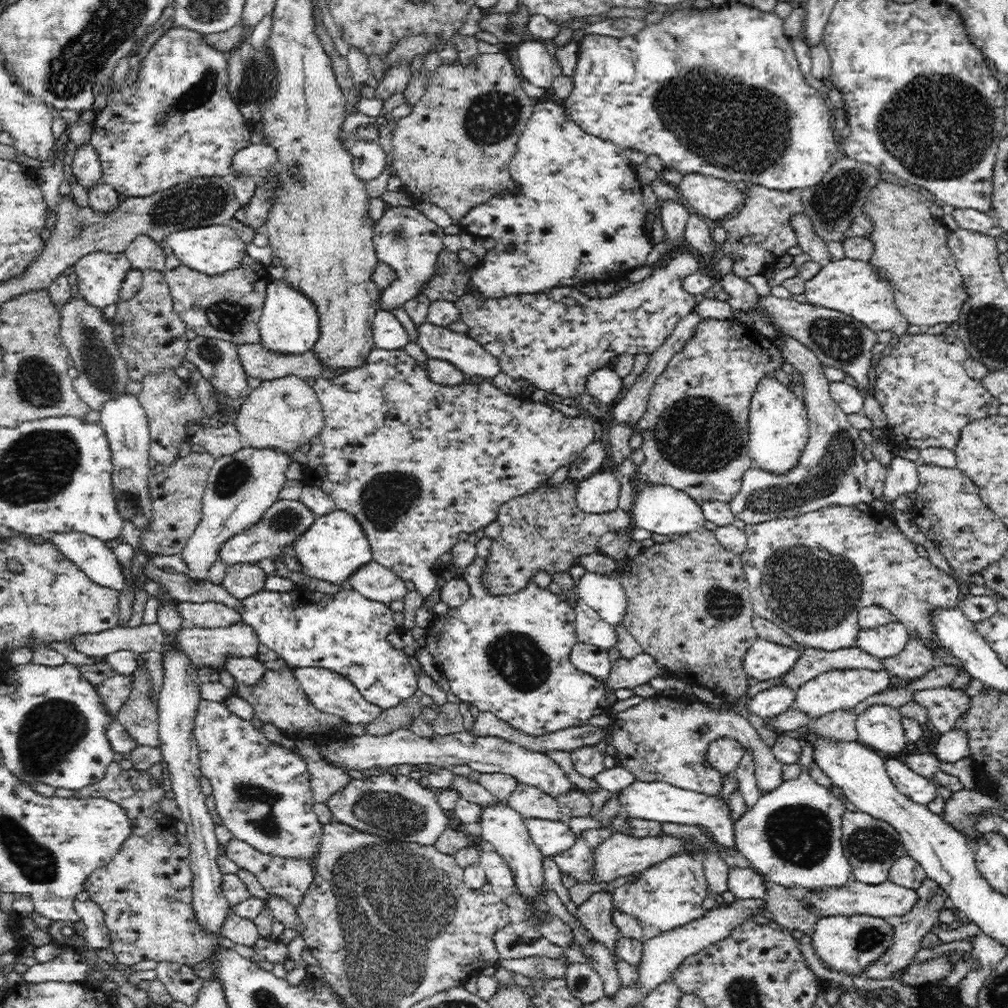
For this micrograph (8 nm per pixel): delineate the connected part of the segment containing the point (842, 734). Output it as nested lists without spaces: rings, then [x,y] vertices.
[[[853,709],[826,714],[818,719],[812,719],[807,728],[816,735],[825,735],[836,741],[854,741],[858,735],[855,732],[857,716]]]

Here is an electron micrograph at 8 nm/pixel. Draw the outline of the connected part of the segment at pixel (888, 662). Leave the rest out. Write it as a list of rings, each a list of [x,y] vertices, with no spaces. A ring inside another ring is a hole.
[[[910,638],[897,656],[884,659],[885,671],[890,676],[915,681],[935,667],[936,655],[916,638]]]

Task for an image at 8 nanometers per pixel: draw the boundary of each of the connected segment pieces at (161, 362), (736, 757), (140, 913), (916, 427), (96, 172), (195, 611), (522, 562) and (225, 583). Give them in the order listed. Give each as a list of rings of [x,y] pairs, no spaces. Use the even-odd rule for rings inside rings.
[[[160,270],[142,271],[143,283],[140,290],[129,300],[121,300],[116,305],[118,313],[111,319],[116,326],[115,341],[120,346],[122,357],[126,359],[128,378],[140,381],[150,368],[176,368],[186,359],[188,337],[186,326],[180,315],[172,309],[173,299],[166,280]]]
[[[717,738],[709,744],[708,763],[720,769],[724,777],[735,772],[744,756],[745,748],[732,738]]]
[[[110,762],[102,778],[95,784],[74,792],[73,797],[86,799],[90,797],[108,799],[118,804],[126,811],[130,819],[131,832],[123,841],[118,852],[108,864],[95,869],[82,884],[82,890],[88,893],[90,902],[98,904],[102,910],[103,920],[109,931],[111,950],[120,964],[132,966],[142,960],[155,960],[156,962],[178,962],[186,966],[194,966],[205,958],[213,956],[221,938],[206,930],[205,926],[197,920],[193,909],[193,872],[191,869],[191,850],[187,835],[178,833],[176,819],[164,812],[160,812],[158,800],[164,796],[164,792],[156,786],[150,772],[131,768],[124,770],[118,762]]]
[[[907,333],[900,337],[890,354],[881,357],[875,368],[877,377],[875,378],[876,388],[873,388],[874,400],[888,416],[888,426],[890,426],[888,428],[890,436],[885,440],[892,442],[893,447],[898,450],[946,448],[954,451],[959,433],[966,424],[998,415],[1001,402],[994,398],[979,380],[968,376],[964,362],[969,357],[968,349],[955,334],[944,336],[942,333]]]
[[[90,143],[79,146],[73,157],[72,173],[88,193],[102,181],[102,166]]]
[[[178,602],[178,611],[192,626],[200,628],[216,629],[242,622],[240,612],[219,602]]]
[[[566,479],[558,486],[548,485],[546,480],[532,492],[511,498],[500,506],[497,520],[502,529],[489,549],[489,554],[485,559],[485,567],[479,578],[483,588],[487,590],[487,594],[509,595],[518,592],[528,584],[530,578],[537,572],[546,572],[550,576],[556,574],[556,572],[568,572],[570,566],[578,565],[580,556],[594,554],[599,551],[601,536],[604,536],[607,532],[632,527],[630,512],[626,512],[620,507],[612,510],[612,512],[602,514],[590,514],[590,512],[582,511],[578,507],[578,503],[575,502],[575,489],[577,487],[578,483],[572,481],[572,479]]]
[[[249,562],[227,565],[221,585],[238,600],[265,589],[266,573],[258,565]]]

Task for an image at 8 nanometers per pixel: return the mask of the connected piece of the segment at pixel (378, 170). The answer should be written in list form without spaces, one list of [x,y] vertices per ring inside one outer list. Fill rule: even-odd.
[[[378,140],[354,144],[350,156],[353,172],[364,183],[379,177],[385,169],[386,152],[380,147]]]

